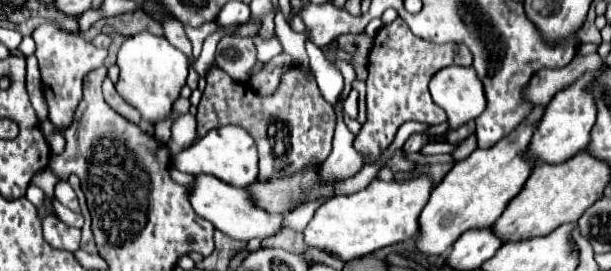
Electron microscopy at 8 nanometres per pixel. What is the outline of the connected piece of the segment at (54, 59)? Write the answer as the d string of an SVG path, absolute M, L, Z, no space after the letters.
M40 25L32 37L36 41L36 57L40 67L44 97L48 103L48 119L54 125L54 133L48 135L46 141L48 141L52 153L62 153L66 147L66 139L64 139L62 131L72 125L74 111L76 111L78 103L82 101L82 81L92 69L96 69L104 63L108 51L96 49L88 41L80 39L78 35L64 33L60 29L56 29L54 25Z

